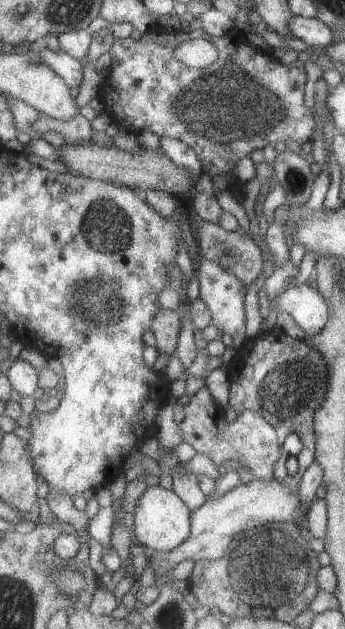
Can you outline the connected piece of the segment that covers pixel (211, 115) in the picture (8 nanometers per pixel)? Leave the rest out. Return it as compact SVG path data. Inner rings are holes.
M152 27L141 33L139 40L133 40L130 36L123 40L114 39L109 50L110 72L107 78L101 81L105 108L107 100L111 100L111 121L133 134L149 130L159 139L181 140L195 152L198 162L205 166L209 177L213 172L217 172L228 179L229 185L235 181L229 173L233 170L235 162L250 155L253 150L261 150L267 144L274 146L275 142L285 143L285 140L294 140L299 144L309 141L316 124L309 108L303 102L305 66L301 64L301 60L288 65L282 64L272 55L255 50L249 43L243 42L239 34L243 34L243 31L231 30L220 37L212 37L205 34L202 28L188 32L184 28L168 31ZM189 39L203 39L214 44L218 52L217 60L205 68L188 67L175 60L174 46Z

